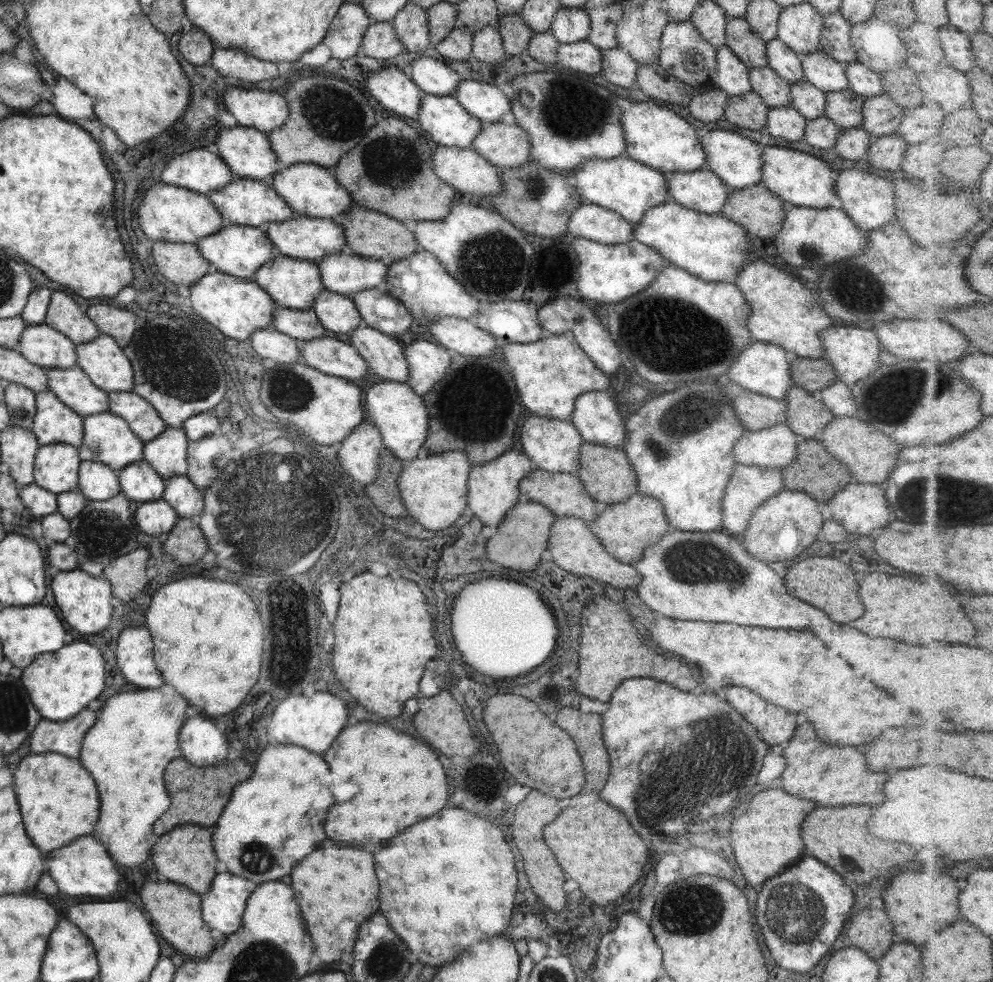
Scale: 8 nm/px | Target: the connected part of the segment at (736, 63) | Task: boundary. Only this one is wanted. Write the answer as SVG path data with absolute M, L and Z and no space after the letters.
M725 45L714 47L716 52L715 64L715 88L723 91L727 97L731 95L745 94L750 91L747 68Z

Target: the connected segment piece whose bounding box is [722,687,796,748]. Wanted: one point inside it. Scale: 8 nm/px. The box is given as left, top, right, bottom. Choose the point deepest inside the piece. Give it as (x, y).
(774, 725)

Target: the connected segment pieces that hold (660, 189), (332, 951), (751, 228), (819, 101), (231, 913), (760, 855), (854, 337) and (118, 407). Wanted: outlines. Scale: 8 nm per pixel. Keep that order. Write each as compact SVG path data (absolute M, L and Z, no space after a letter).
M625 155L613 159L589 159L573 173L575 188L583 201L615 212L637 225L647 209L669 200L663 175Z
M323 840L319 848L301 860L291 872L291 890L311 936L315 956L321 962L335 962L341 954L351 952L357 928L377 910L377 878L369 852L345 848Z
M761 183L743 189L729 190L720 214L739 224L750 237L758 236L769 242L775 238L785 211L793 207L769 192Z
M806 80L790 85L790 98L791 108L804 119L813 120L824 115L824 92Z
M217 874L211 890L201 896L201 917L205 925L221 934L233 934L242 922L247 898L256 884L232 874Z
M761 790L759 794L755 794L745 814L733 820L729 834L733 856L747 884L760 886L761 882L777 876L777 872L783 872L799 860L803 852L799 826L811 810L813 802L799 800L795 796L785 794L783 790Z
M836 323L831 328L817 332L817 336L819 336L821 346L825 350L824 358L837 372L837 381L841 381L843 384L850 386L857 383L881 366L878 361L878 352L883 348L879 346L877 336L868 328L868 325L846 326Z
M107 392L108 412L121 417L143 444L154 440L165 430L166 424L157 411L133 392Z

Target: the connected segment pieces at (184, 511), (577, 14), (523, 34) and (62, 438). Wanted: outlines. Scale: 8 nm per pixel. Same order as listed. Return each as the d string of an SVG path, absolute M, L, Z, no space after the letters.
M186 475L169 477L164 482L162 499L173 508L178 518L199 515L203 508L202 490L197 489Z
M561 7L554 16L548 30L560 44L571 44L586 40L590 22L583 8Z
M516 14L500 15L495 25L507 57L515 56L528 47L532 30Z
M51 391L35 394L36 415L31 431L39 446L62 443L79 448L83 437L83 417L69 410Z

